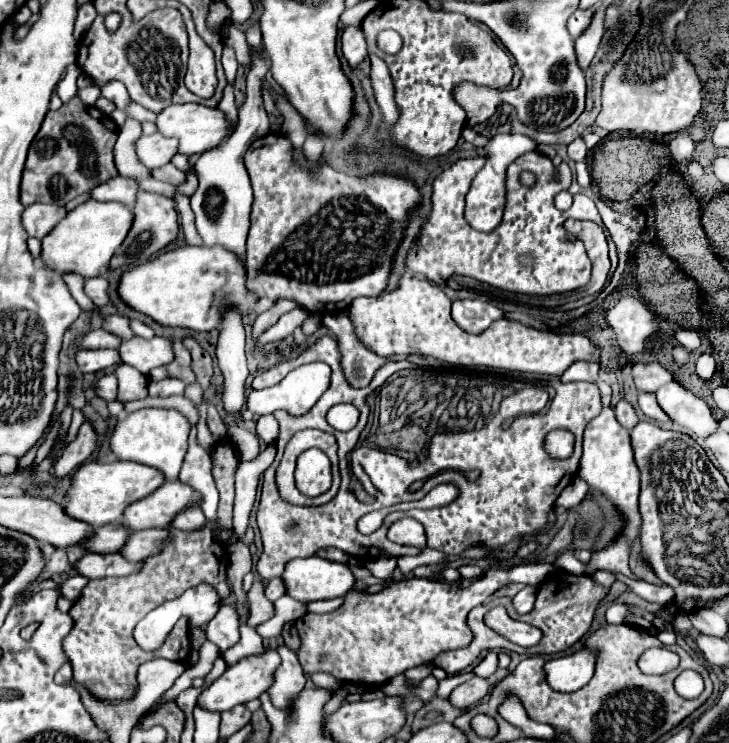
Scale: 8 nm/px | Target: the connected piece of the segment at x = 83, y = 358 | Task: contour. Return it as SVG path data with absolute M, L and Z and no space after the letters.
M80 350L76 354L76 366L82 374L100 372L118 364L120 364L118 350Z

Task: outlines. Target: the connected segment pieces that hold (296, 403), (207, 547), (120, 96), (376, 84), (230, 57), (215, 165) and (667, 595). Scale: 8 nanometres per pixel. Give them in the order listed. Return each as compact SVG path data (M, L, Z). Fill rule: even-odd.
M312 362L312 364L304 364L294 368L280 384L272 386L272 388L264 388L264 390L252 390L246 398L246 408L258 416L262 414L272 414L276 410L286 410L290 416L302 416L306 414L316 402L318 398L328 390L330 384L330 368L324 362Z
M228 438L220 440L212 450L212 476L220 492L220 504L218 504L218 518L216 522L206 520L204 528L184 532L178 528L168 526L168 538L164 540L164 548L146 558L144 566L130 576L122 578L100 578L90 580L84 590L80 592L78 600L70 608L70 616L74 620L74 626L70 634L64 638L62 648L68 656L74 678L84 688L90 688L92 694L100 698L124 698L132 696L132 690L136 690L136 668L152 658L170 658L182 660L190 654L190 638L186 622L178 622L174 630L168 634L166 642L154 650L146 652L142 650L132 630L134 626L156 606L160 606L166 600L178 598L184 590L194 588L198 584L206 584L206 566L218 566L228 564L228 548L216 538L216 528L232 530L232 502L234 502L234 476L238 470L238 456L230 444Z
M118 80L106 82L104 88L102 88L102 96L108 98L108 100L112 100L118 108L124 108L130 102L130 96L128 96L126 86L122 82L118 82Z
M370 56L372 60L372 72L370 72L370 80L372 80L372 90L374 90L374 98L384 114L386 122L396 122L398 116L398 108L394 102L394 88L392 88L392 78L388 72L388 66L378 58L378 56Z
M224 46L222 66L224 66L224 72L226 72L226 80L228 80L230 84L234 84L234 80L236 80L236 70L238 70L238 62L236 62L234 50L232 50L230 46Z
M250 48L250 56L252 64L246 76L248 88L246 88L246 102L240 108L240 122L224 146L208 150L198 158L194 168L200 186L190 198L192 212L196 216L196 228L204 240L204 246L208 248L222 246L228 252L232 252L242 264L246 262L246 236L250 228L250 204L252 204L252 186L242 158L252 140L266 136L270 132L270 120L262 106L262 82L266 72L270 70L270 60L264 48L262 50Z
M618 572L614 573L617 580L624 582L628 588L632 588L640 598L648 600L648 602L654 602L658 606L666 606L674 600L674 592L672 588L668 586L654 586L654 584L648 584L648 582L642 582L642 580L632 580L623 574Z

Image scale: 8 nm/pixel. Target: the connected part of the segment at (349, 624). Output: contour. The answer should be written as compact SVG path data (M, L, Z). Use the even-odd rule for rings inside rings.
M524 562L506 570L488 570L484 576L476 578L470 584L448 584L430 578L406 577L400 582L390 582L388 588L378 594L368 594L362 590L350 590L344 596L344 604L328 614L306 614L298 618L294 624L300 636L298 660L306 674L326 672L338 678L340 682L362 682L366 688L378 688L386 684L390 678L406 672L408 668L432 662L444 650L464 648L472 642L474 634L468 626L468 612L486 602L490 594L494 594L506 582L522 582L526 586L538 586L546 580L548 574L554 572L552 564L546 562Z

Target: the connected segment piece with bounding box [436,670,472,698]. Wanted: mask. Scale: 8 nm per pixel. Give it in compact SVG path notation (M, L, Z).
M466 670L466 672L458 672L458 674L452 674L452 676L446 676L444 680L440 680L436 696L448 698L450 692L452 692L458 684L462 684L462 682L466 682L466 680L470 680L470 678L472 678L472 672L470 672L470 670Z

